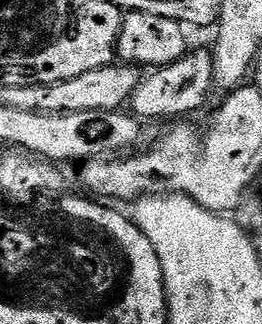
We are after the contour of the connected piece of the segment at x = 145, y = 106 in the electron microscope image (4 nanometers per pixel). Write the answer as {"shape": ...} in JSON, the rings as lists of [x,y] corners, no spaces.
{"shape":[[[206,50],[194,51],[184,55],[173,65],[152,70],[140,78],[137,89],[129,100],[130,110],[140,120],[171,119],[167,121],[175,121],[180,117],[191,117],[187,115],[193,114],[206,101],[207,94],[213,91],[215,82],[213,61]]]}

